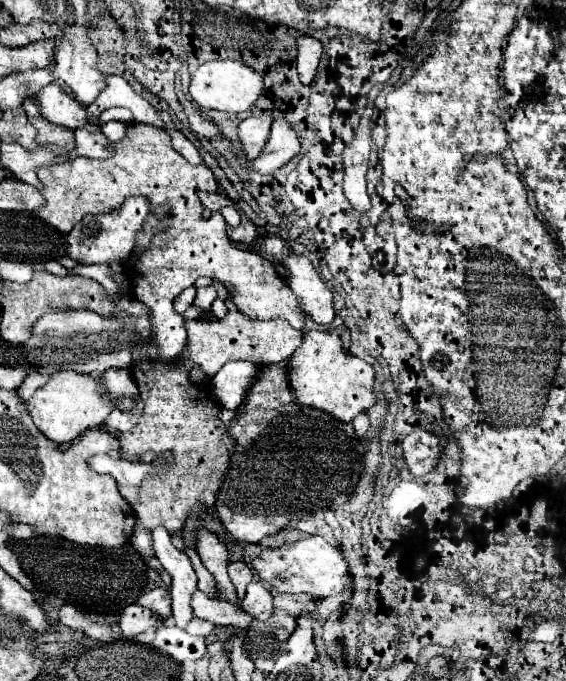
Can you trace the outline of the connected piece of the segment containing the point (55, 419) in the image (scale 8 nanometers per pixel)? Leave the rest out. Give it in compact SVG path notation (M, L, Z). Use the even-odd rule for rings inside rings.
M62 371L60 375L52 375L48 379L48 383L44 387L40 387L34 397L28 401L28 413L34 421L34 425L48 437L52 439L54 443L60 443L60 445L66 445L66 443L72 443L74 439L78 439L82 433L86 433L88 429L96 429L104 423L104 419L110 415L110 407L104 403L102 399L102 393L98 393L98 385L96 385L96 379L92 379L90 375L80 375L80 373L74 373L74 371Z

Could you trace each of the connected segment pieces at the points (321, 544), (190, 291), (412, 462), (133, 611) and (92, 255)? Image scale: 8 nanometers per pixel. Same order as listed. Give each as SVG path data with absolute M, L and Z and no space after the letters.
M306 537L296 543L268 547L248 565L254 569L260 581L270 583L270 589L278 593L308 593L318 599L338 595L348 585L346 575L350 573L342 551L326 543L324 537Z
M188 287L188 289L184 289L184 291L174 299L173 306L175 311L182 313L188 305L192 305L194 295L196 295L196 287Z
M414 431L402 441L404 461L412 475L420 477L432 471L440 459L440 445L436 435L428 431Z
M128 605L122 615L120 615L120 621L118 621L120 629L122 629L122 635L126 639L134 639L136 635L144 633L144 631L152 631L152 629L158 629L162 625L162 621L158 617L154 617L148 609L142 609L140 605L136 607L134 605Z
M130 197L122 203L118 213L86 215L74 229L66 235L66 255L82 265L110 265L112 261L126 261L134 249L136 233L148 215L148 201L144 197Z

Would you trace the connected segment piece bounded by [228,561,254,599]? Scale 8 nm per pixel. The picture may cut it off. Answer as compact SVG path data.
M234 561L228 565L228 575L236 587L236 593L240 599L244 599L244 593L246 593L246 585L252 581L254 573L248 569L248 565L244 561Z

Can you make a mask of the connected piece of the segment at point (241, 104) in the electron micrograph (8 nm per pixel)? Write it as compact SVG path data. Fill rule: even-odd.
M218 59L218 61L208 61L200 65L192 73L192 81L190 81L190 95L200 107L228 111L228 113L240 113L250 109L252 103L262 93L262 89L264 89L262 77L248 65L232 59Z

